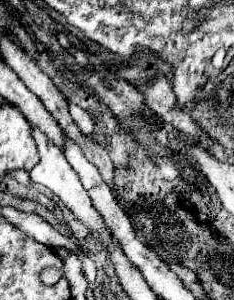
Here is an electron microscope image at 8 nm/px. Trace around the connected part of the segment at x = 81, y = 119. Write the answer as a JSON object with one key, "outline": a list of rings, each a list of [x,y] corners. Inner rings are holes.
{"outline":[[[69,105],[69,113],[71,113],[73,121],[77,123],[77,127],[81,129],[83,135],[91,135],[93,133],[95,121],[93,121],[93,117],[85,109],[81,109],[79,105]]]}

